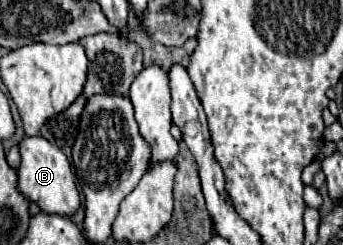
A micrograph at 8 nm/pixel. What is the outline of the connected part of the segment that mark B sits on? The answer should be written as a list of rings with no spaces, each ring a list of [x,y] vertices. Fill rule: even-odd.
[[[27,136],[21,140],[19,190],[47,214],[71,216],[81,206],[81,196],[67,156],[61,152],[61,148],[49,144],[43,136]]]

